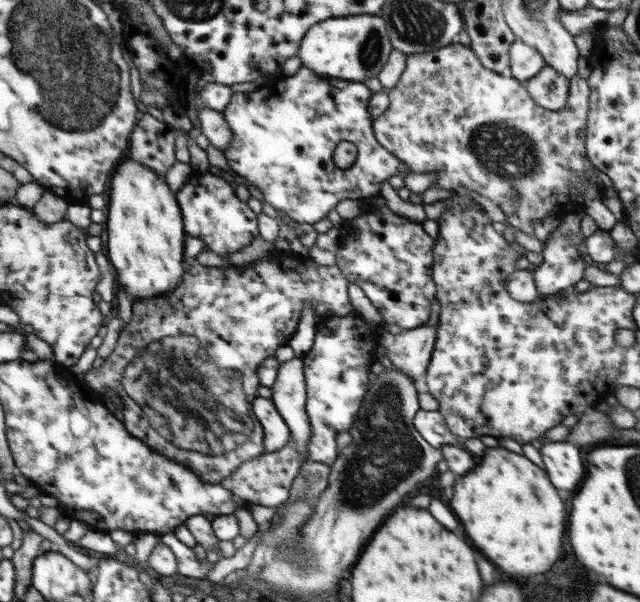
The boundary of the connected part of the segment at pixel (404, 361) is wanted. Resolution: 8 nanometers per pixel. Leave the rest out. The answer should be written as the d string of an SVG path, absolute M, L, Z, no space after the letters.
M422 324L417 328L404 329L396 335L382 329L379 339L380 344L386 347L393 366L406 372L417 384L420 393L428 392L428 367L436 349L437 326Z

